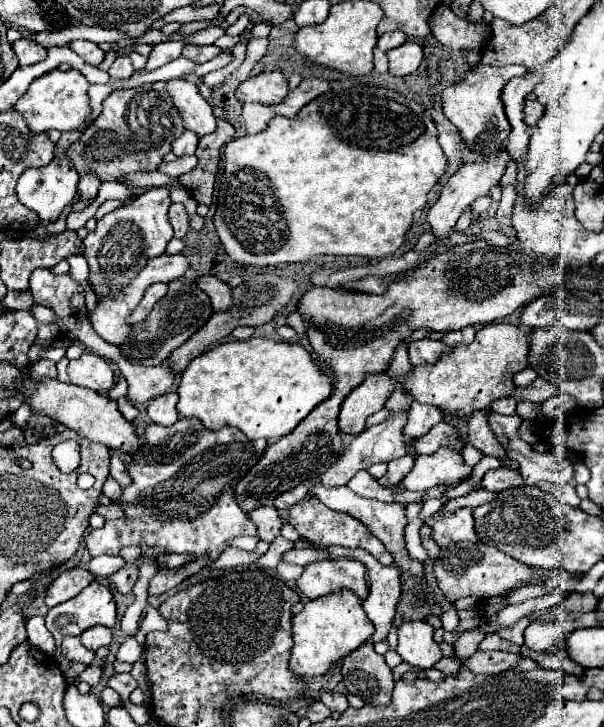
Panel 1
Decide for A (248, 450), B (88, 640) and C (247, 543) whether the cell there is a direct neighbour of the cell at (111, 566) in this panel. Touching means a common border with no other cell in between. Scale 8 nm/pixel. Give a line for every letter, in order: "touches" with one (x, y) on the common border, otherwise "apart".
A: touches (105, 554)
B: apart
C: apart

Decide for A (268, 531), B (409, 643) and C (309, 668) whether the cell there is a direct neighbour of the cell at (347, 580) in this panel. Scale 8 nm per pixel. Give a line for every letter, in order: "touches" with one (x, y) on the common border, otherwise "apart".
A: apart
B: apart
C: touches (337, 590)

